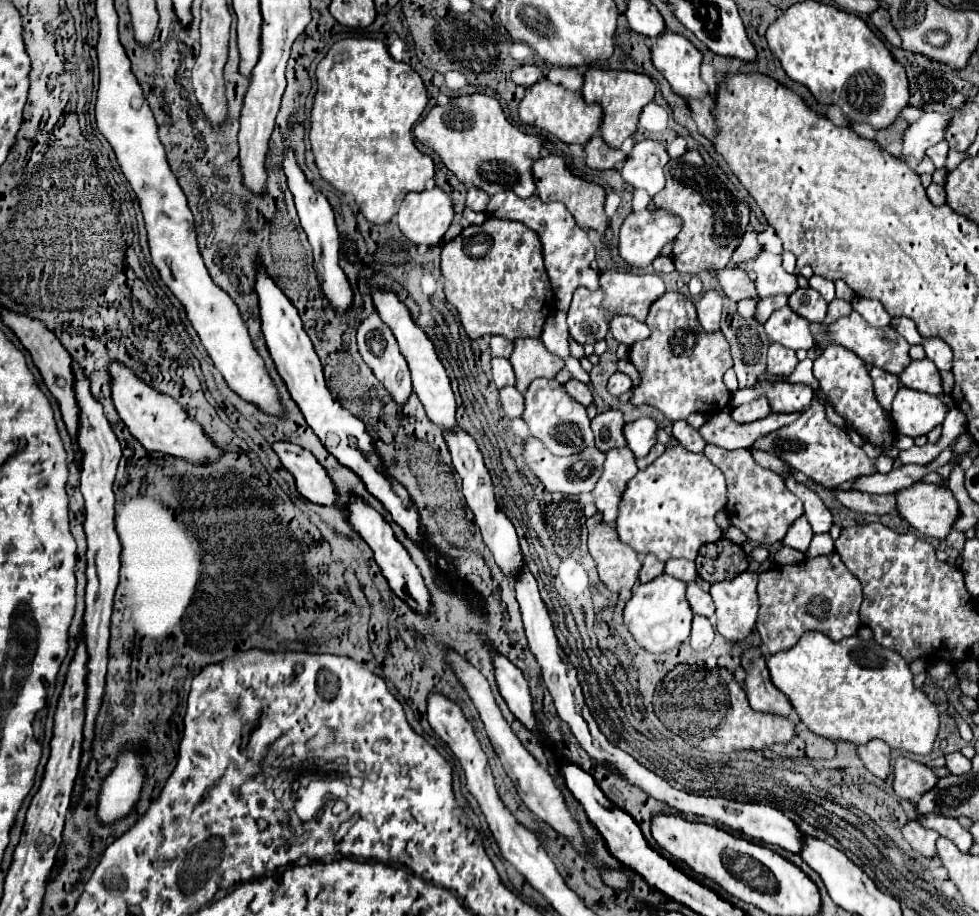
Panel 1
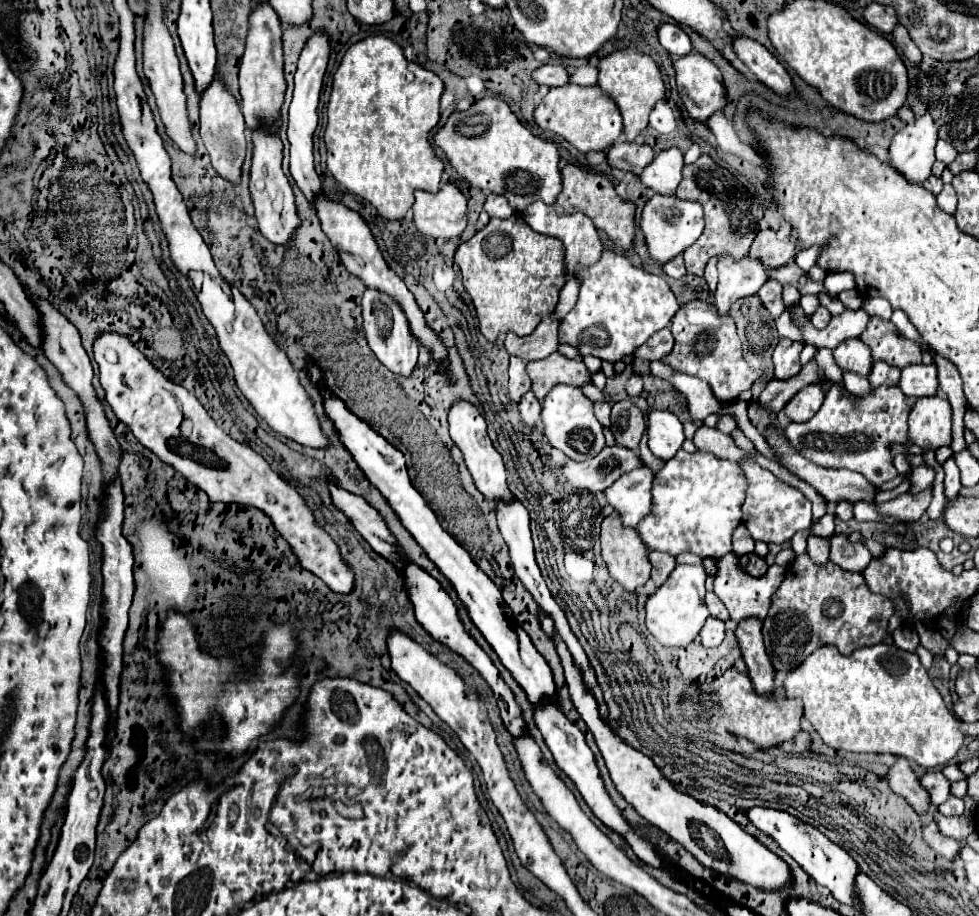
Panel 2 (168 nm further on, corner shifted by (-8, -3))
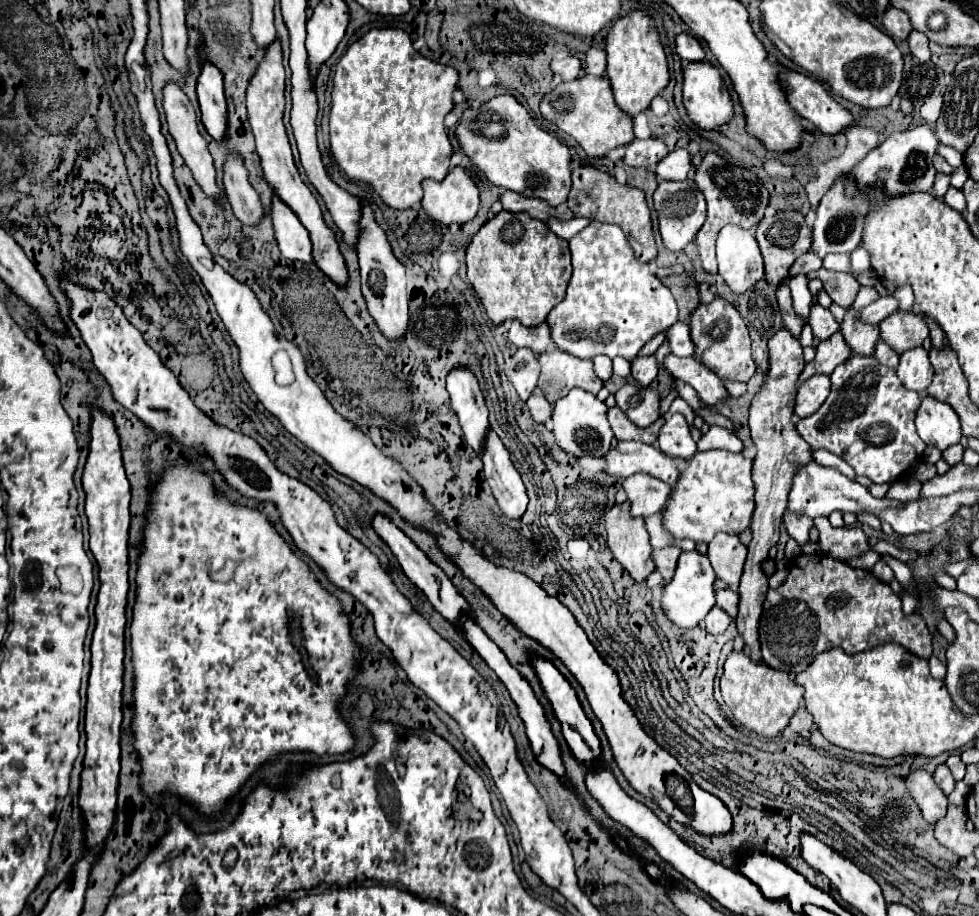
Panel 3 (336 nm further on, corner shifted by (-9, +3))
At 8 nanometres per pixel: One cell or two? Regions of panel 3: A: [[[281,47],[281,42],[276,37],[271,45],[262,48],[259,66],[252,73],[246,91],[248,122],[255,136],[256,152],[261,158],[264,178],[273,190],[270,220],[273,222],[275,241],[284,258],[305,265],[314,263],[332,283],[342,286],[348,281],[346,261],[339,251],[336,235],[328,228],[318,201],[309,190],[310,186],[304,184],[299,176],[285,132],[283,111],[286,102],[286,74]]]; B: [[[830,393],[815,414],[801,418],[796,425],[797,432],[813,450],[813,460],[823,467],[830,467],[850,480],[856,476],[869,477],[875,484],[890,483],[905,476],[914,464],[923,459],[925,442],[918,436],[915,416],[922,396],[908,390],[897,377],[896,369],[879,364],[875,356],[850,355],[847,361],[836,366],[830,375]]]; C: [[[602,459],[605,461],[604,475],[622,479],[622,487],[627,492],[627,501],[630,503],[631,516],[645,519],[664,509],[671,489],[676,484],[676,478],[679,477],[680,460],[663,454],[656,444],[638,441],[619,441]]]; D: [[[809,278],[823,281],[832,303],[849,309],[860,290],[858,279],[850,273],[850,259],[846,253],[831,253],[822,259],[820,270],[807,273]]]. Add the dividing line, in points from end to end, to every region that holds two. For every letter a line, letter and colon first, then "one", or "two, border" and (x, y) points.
A: two, border (274, 189), (276, 195), (306, 229), (311, 243), (311, 255), (314, 262)
B: two, border (812, 448), (823, 447), (841, 457), (857, 475)
C: two, border (622, 479), (639, 471), (645, 471), (672, 486)
D: two, border (822, 267), (844, 270), (849, 273)

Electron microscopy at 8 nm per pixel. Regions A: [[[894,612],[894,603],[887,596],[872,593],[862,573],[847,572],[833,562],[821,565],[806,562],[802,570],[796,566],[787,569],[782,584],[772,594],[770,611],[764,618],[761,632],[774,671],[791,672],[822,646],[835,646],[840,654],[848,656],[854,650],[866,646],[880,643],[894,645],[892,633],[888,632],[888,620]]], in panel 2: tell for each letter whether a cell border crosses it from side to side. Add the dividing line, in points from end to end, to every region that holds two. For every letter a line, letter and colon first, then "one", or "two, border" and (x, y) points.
A: one

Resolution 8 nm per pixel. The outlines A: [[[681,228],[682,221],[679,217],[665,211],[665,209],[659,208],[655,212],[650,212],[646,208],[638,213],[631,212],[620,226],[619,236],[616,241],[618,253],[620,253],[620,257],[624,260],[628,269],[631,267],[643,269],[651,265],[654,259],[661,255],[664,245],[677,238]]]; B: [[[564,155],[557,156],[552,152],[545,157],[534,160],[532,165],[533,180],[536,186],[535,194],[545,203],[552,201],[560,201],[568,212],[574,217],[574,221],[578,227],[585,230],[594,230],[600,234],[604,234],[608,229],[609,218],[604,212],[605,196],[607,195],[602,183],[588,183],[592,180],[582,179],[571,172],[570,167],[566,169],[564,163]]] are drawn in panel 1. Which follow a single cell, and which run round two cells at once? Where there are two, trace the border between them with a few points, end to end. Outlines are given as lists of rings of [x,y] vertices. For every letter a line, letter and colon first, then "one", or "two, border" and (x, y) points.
A: one
B: one

